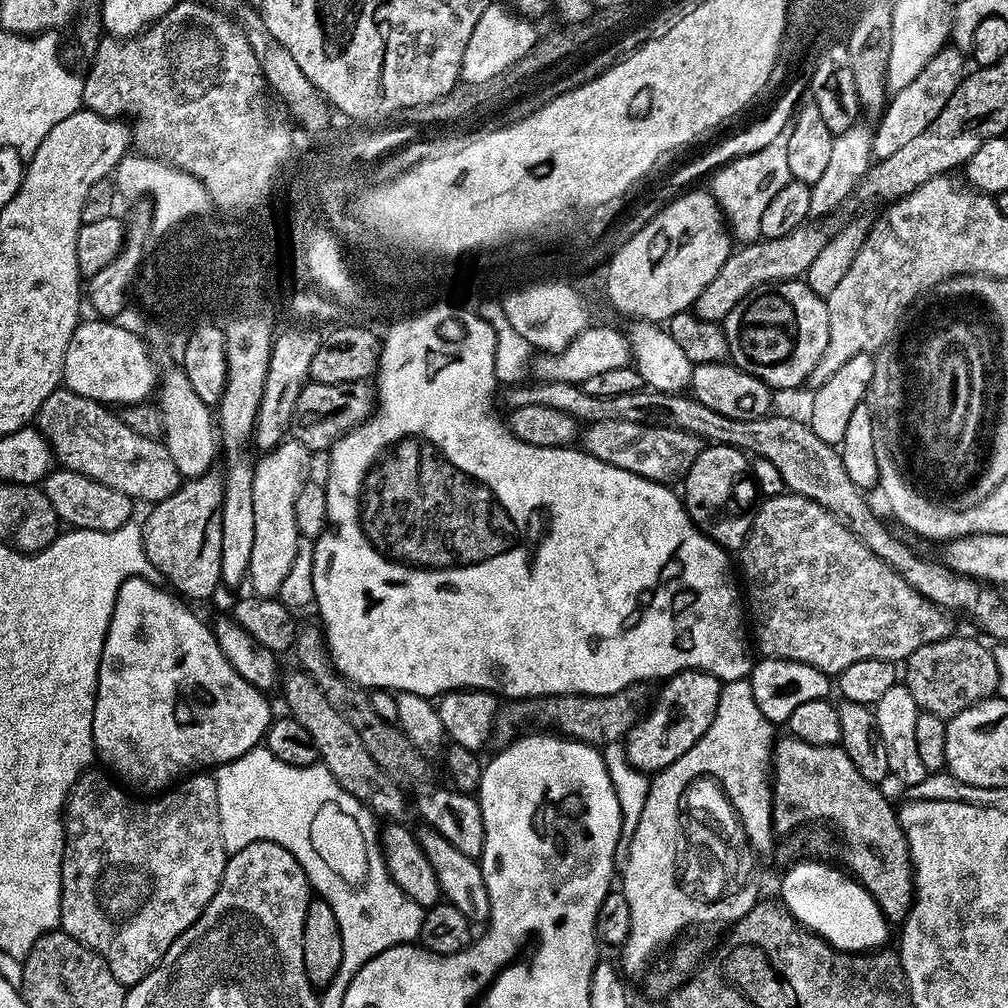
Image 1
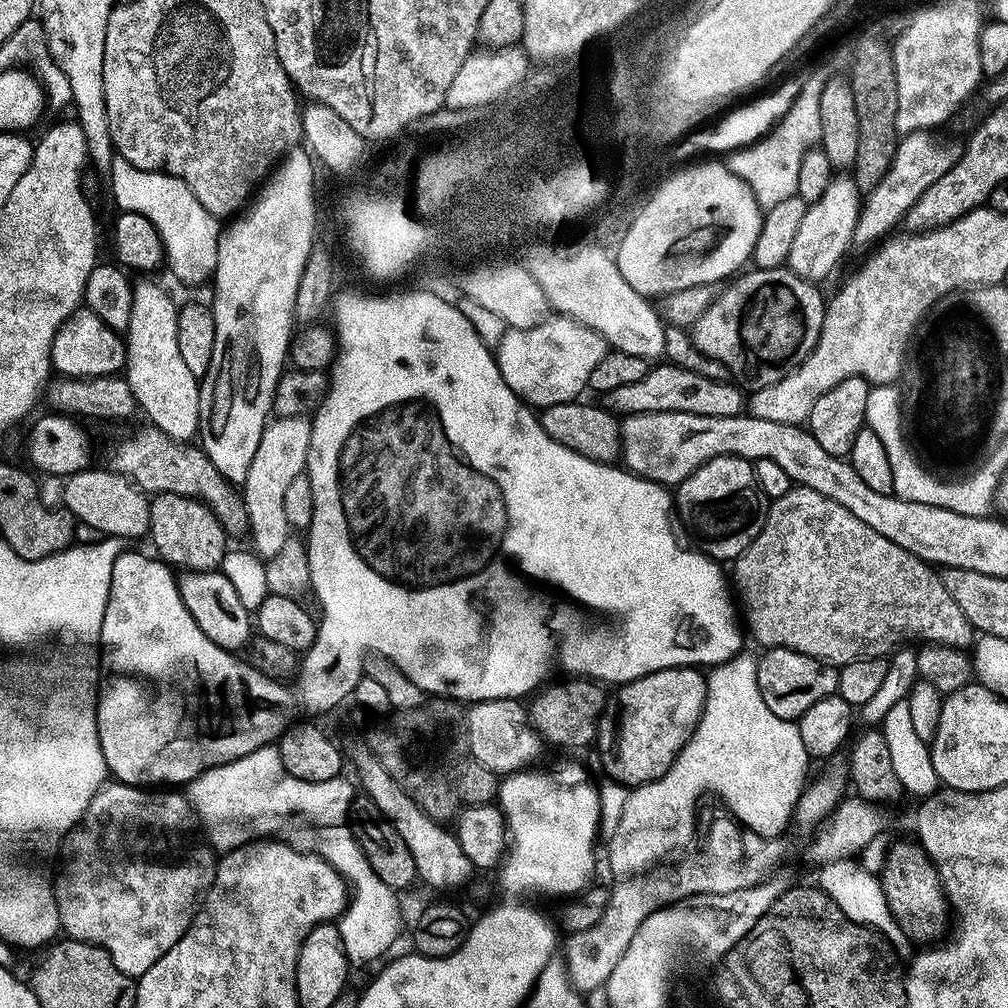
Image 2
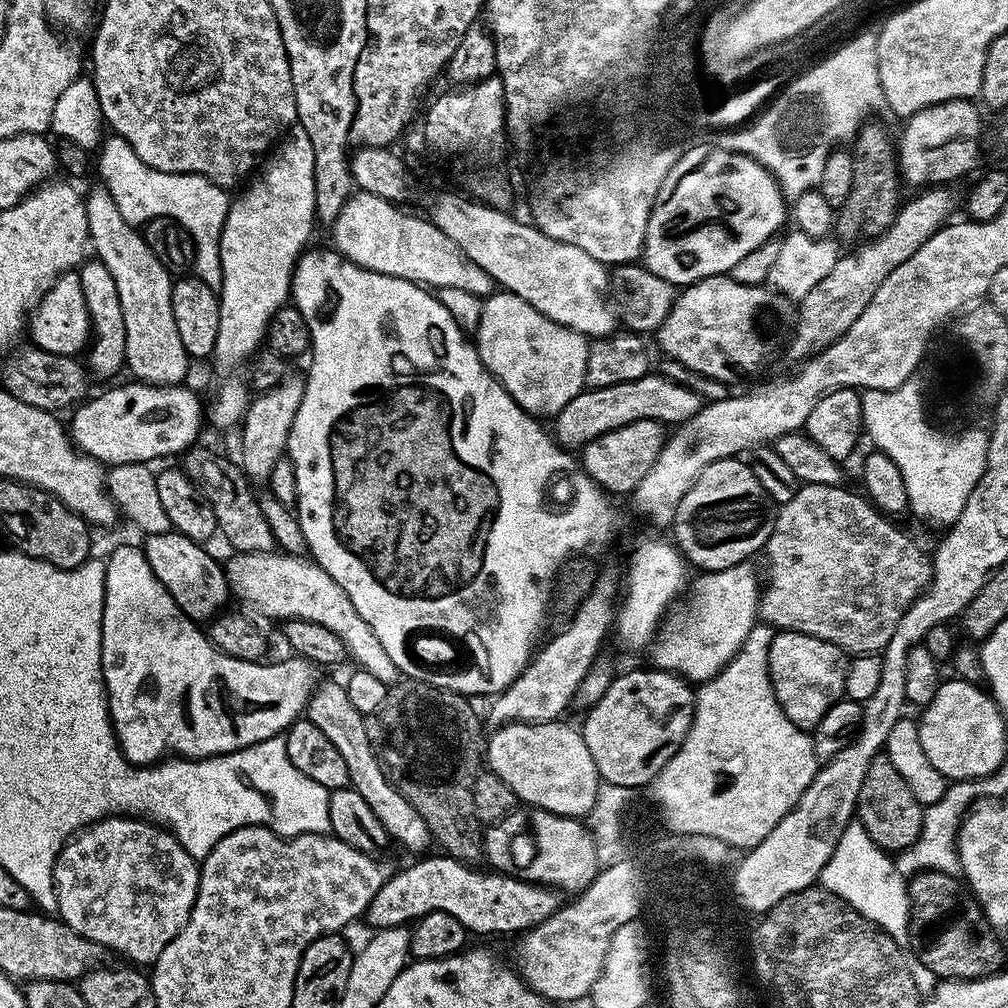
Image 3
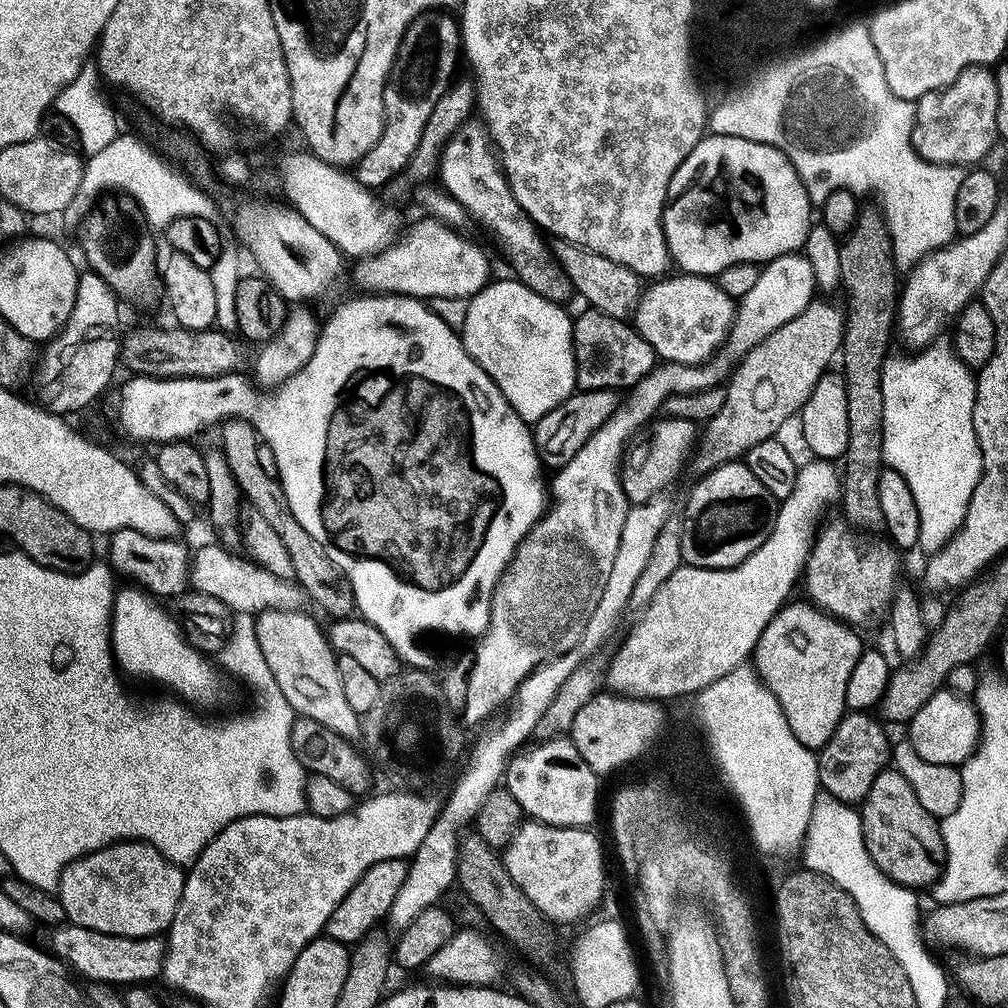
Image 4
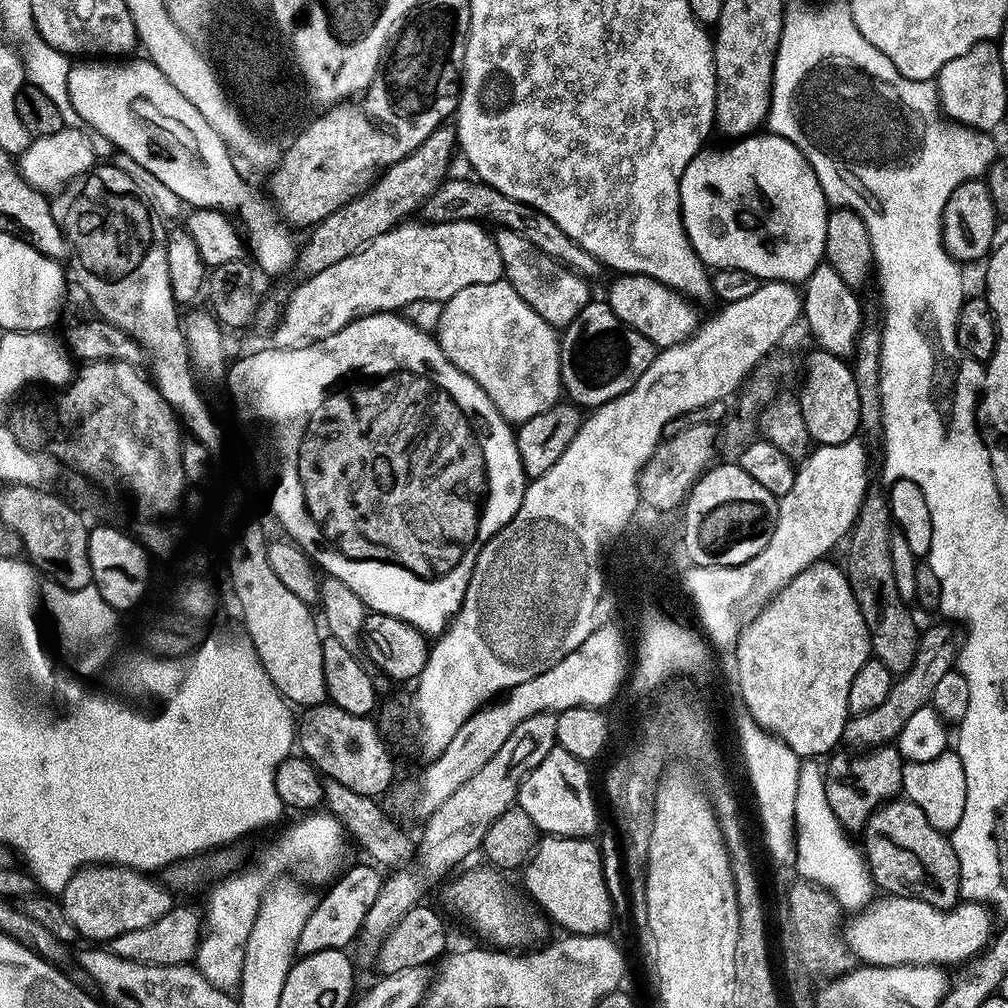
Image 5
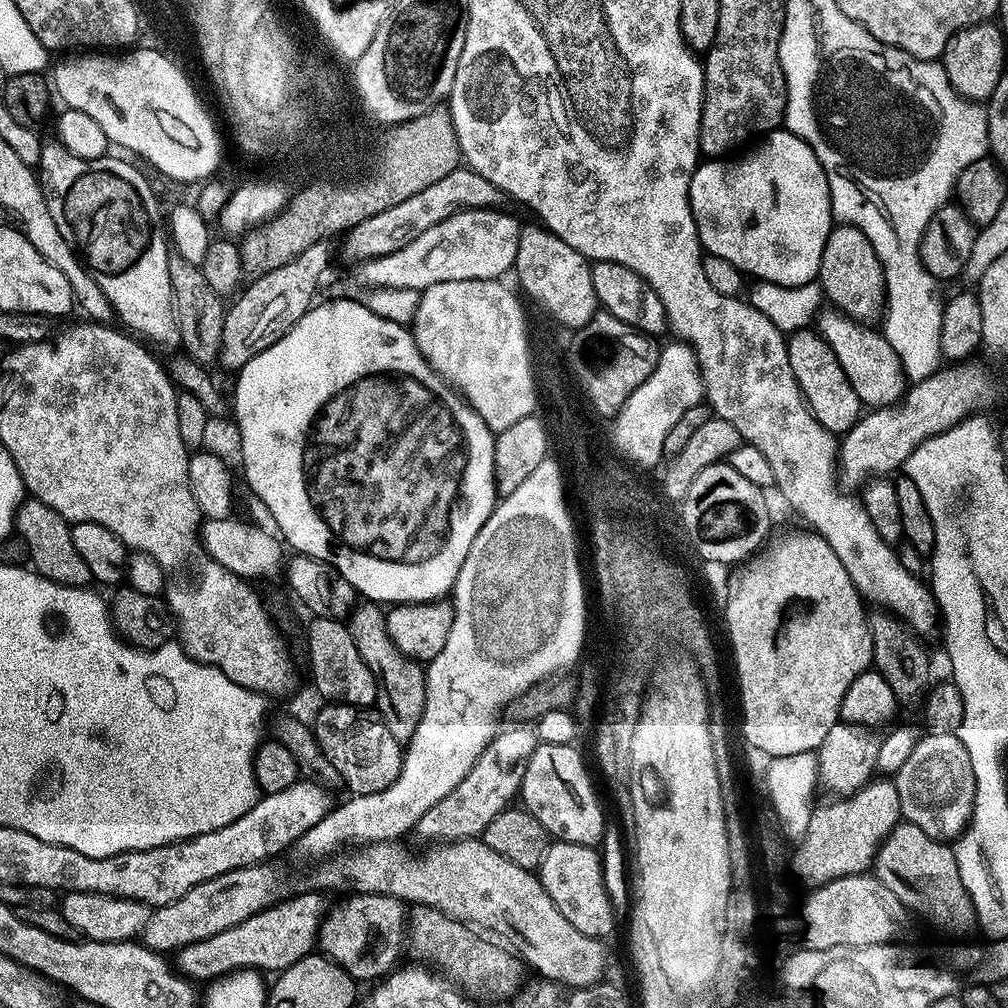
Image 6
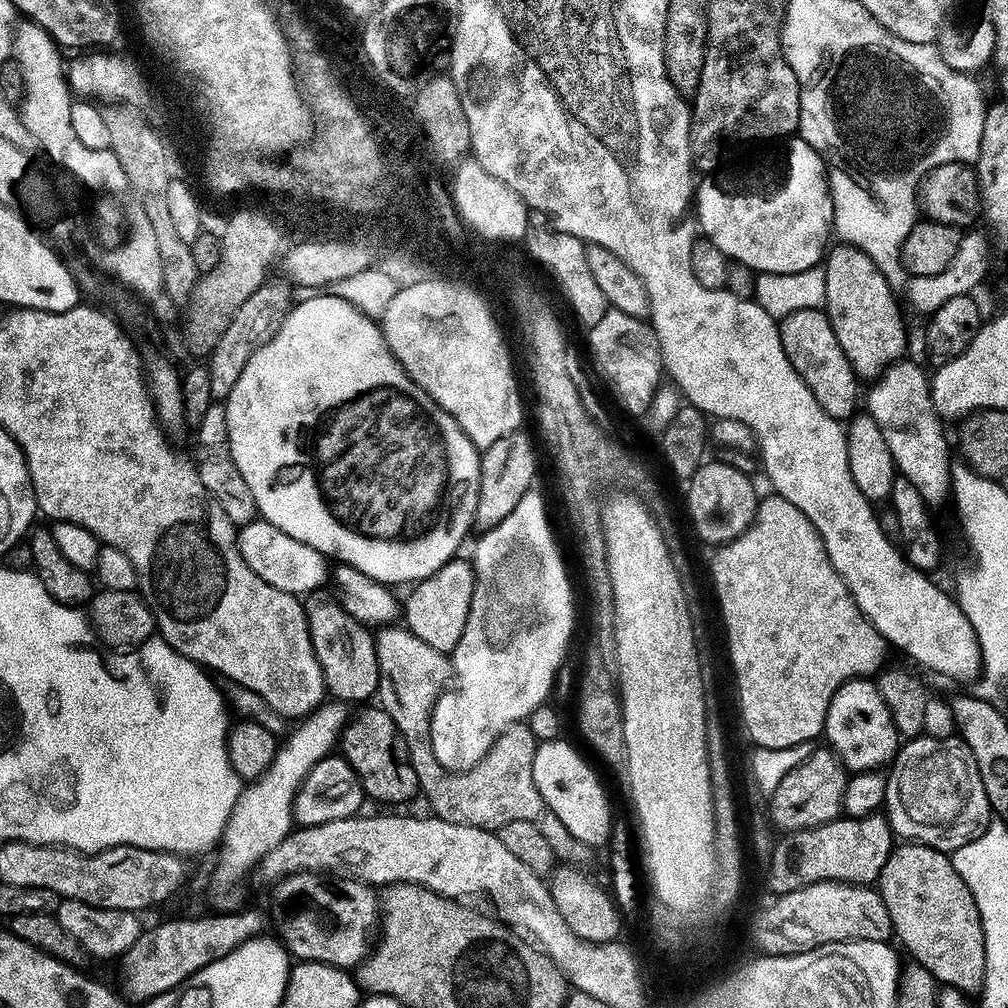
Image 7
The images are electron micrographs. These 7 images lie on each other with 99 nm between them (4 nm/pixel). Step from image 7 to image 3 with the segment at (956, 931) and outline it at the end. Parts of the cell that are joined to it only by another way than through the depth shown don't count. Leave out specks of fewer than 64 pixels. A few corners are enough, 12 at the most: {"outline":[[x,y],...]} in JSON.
{"outline":[[887,754],[858,790],[856,816],[889,854],[922,830],[925,805]]}

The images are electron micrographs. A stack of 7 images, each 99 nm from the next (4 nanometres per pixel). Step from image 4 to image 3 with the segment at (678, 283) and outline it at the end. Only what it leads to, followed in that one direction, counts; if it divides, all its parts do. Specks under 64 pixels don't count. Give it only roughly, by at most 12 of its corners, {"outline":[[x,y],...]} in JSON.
{"outline":[[730,274],[687,285],[654,339],[690,373],[762,371],[797,305]]}

